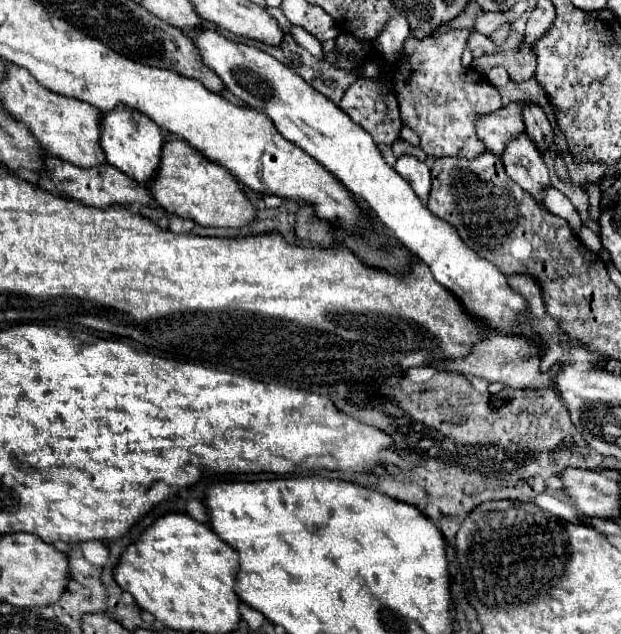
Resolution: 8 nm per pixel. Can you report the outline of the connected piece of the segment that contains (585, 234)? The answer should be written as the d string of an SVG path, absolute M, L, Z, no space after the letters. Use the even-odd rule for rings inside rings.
M582 224L582 226L580 226L578 236L580 236L582 244L591 251L598 253L601 250L602 244L600 243L600 236L596 234L596 232L592 232L586 224Z

